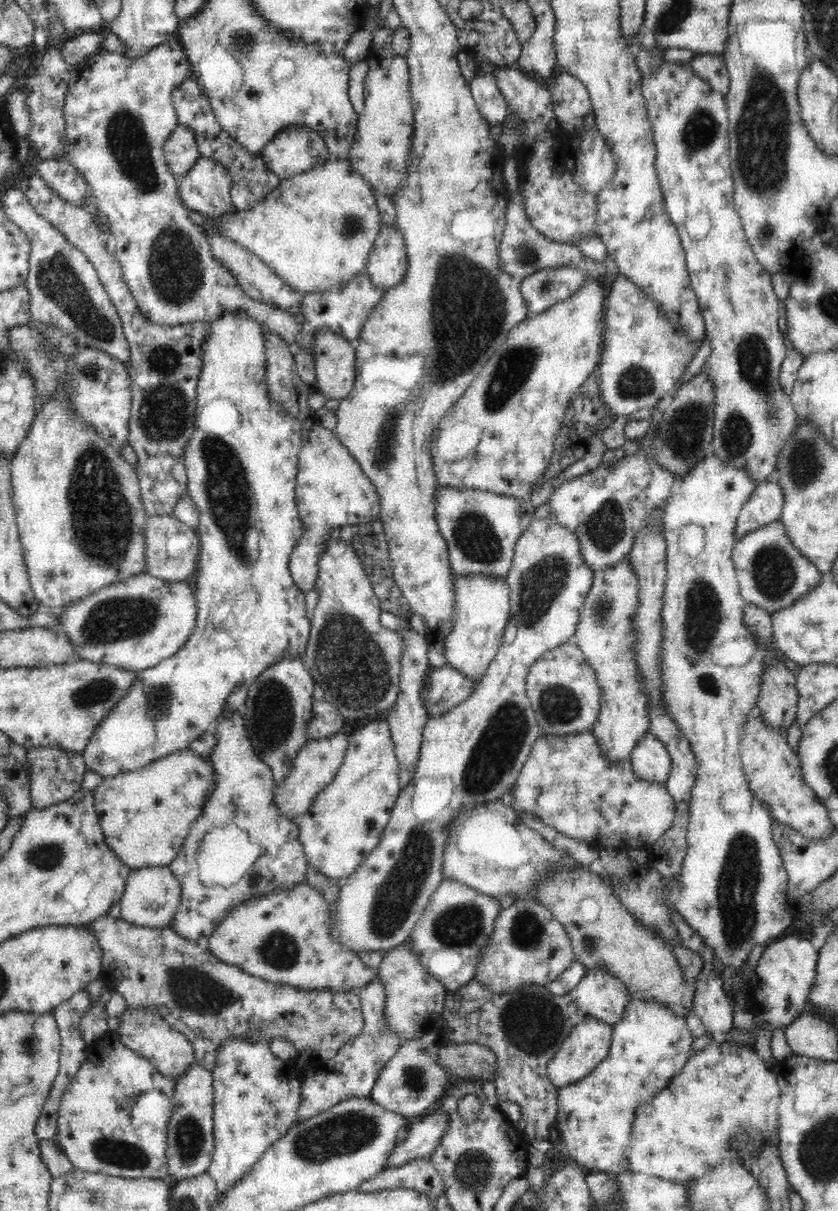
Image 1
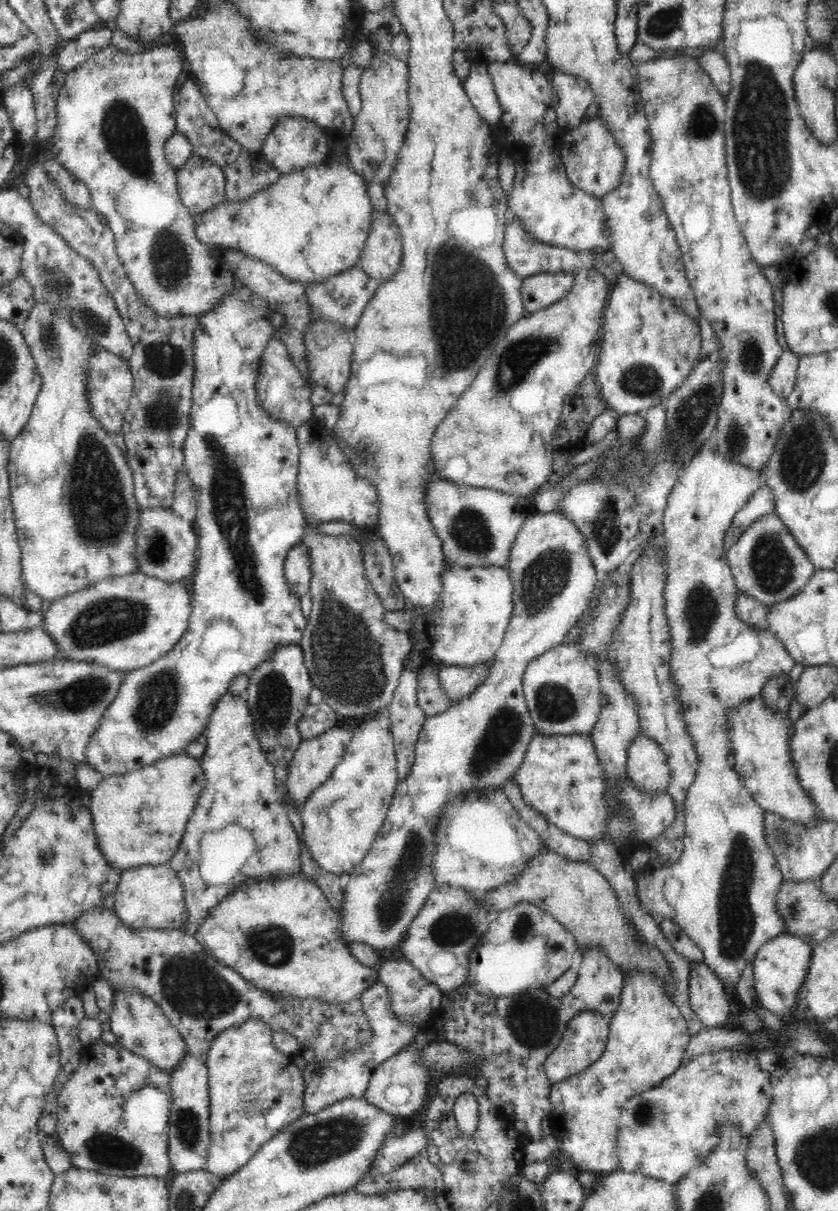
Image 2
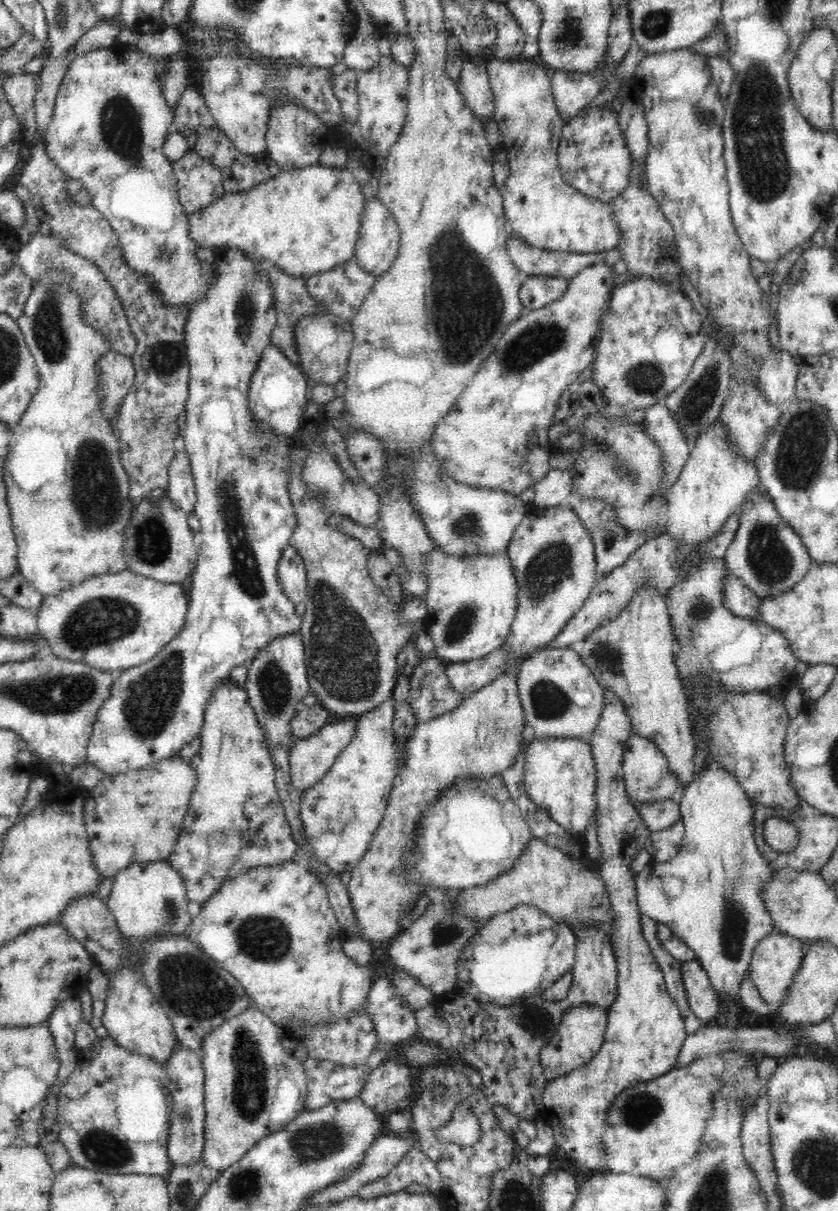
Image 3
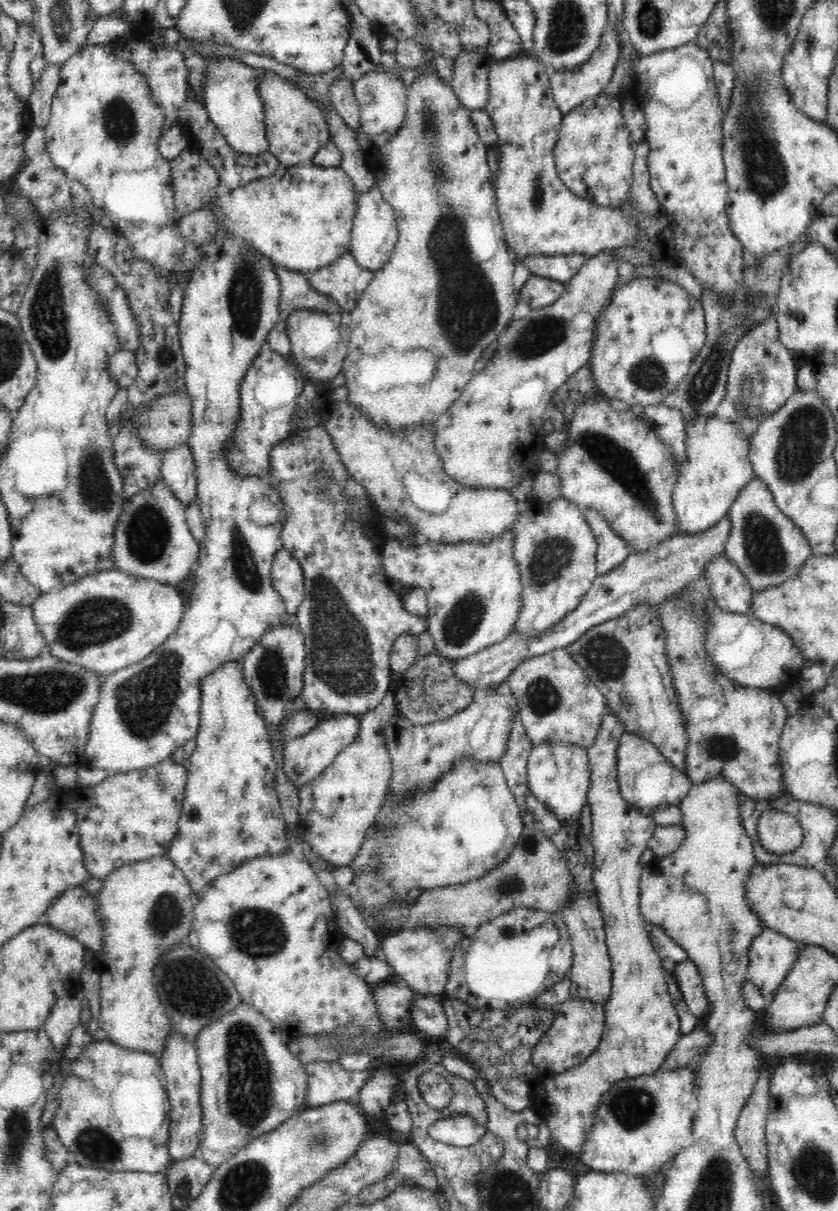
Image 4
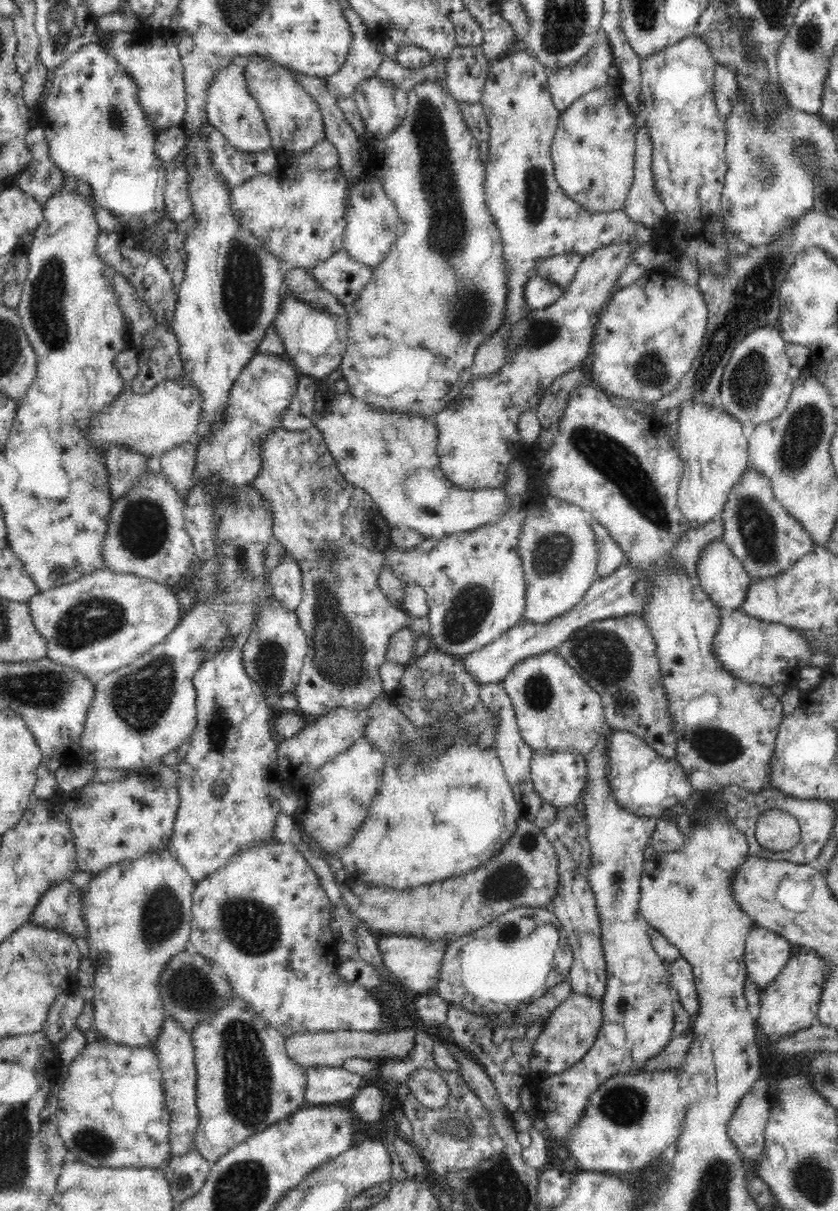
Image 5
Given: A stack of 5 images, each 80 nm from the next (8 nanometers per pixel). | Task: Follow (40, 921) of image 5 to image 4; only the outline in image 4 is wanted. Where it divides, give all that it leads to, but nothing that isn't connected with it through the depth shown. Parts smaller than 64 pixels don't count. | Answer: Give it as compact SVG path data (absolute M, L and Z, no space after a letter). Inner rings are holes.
M83 887L67 888L68 892L62 892L60 898L56 898L47 910L41 920L43 924L53 926L56 930L75 938L81 942L85 948L90 948L97 953L103 949L103 928L101 922L97 919L98 900L92 894L89 894Z

